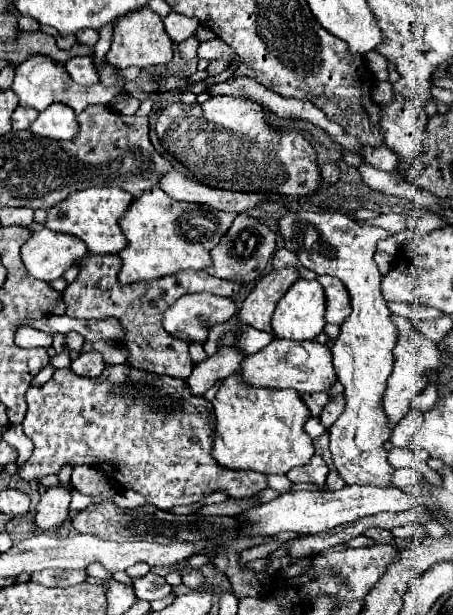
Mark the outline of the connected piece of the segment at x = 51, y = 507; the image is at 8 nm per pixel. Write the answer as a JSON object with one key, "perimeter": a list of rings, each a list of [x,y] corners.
{"perimeter":[[[59,483],[57,487],[49,487],[37,505],[35,525],[43,531],[59,527],[69,517],[69,503],[71,503],[71,485]]]}

